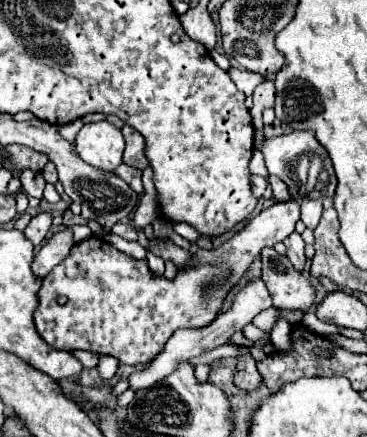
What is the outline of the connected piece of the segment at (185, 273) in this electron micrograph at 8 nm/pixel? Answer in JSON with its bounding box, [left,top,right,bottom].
[34,200,300,366]

